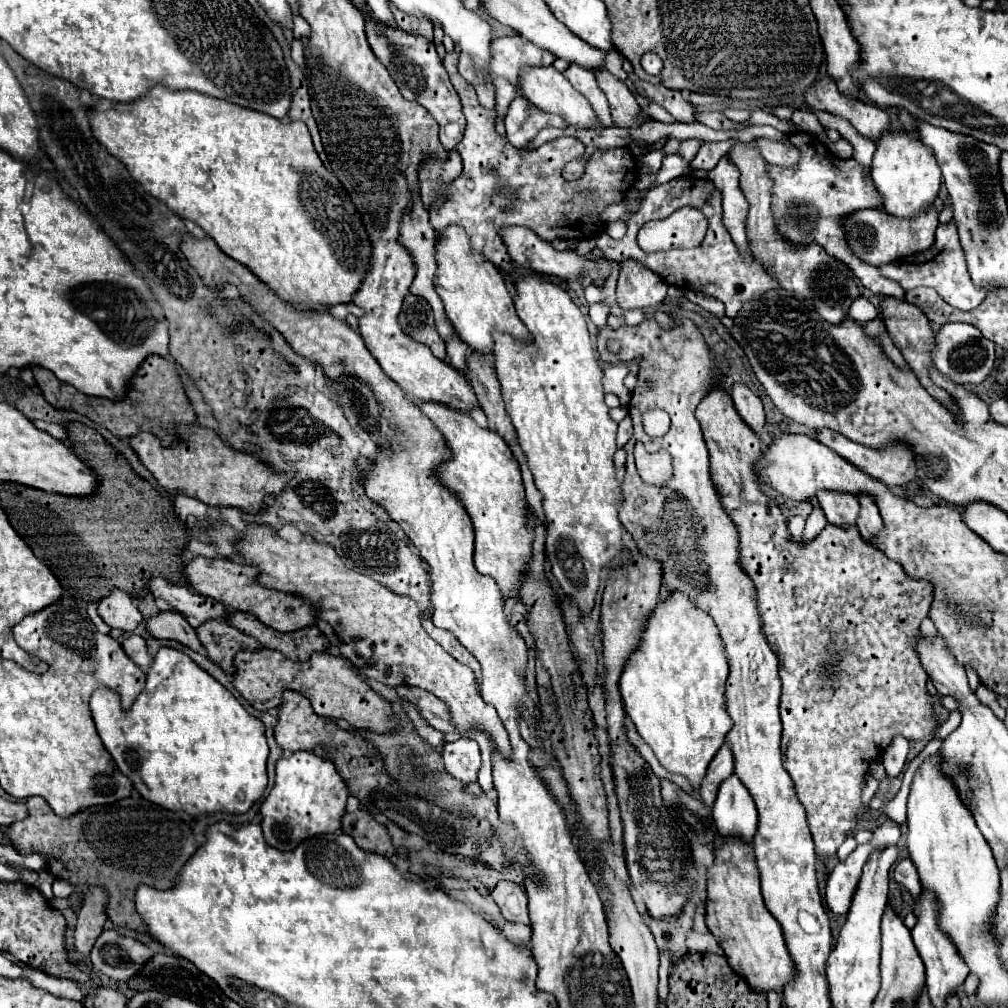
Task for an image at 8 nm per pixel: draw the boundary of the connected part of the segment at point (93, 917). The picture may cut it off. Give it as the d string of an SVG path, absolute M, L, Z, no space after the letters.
M90 889L90 893L86 893L74 929L74 949L82 955L90 953L94 941L102 933L106 921L104 905L106 905L106 895L102 893L102 889Z

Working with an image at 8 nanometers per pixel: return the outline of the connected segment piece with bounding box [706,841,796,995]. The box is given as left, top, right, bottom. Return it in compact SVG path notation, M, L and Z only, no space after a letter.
M722 841L722 847L714 855L716 861L708 869L706 925L724 949L730 967L746 979L754 993L782 993L784 987L794 981L796 967L780 923L762 901L760 873L752 849L750 845L742 845L742 841Z

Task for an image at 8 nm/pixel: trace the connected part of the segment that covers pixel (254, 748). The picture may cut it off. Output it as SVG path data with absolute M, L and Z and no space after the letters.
M158 649L146 675L146 687L130 709L122 707L120 697L116 697L112 689L98 687L90 695L90 711L98 735L118 769L134 783L144 799L150 799L164 809L186 811L194 817L208 811L244 813L262 797L268 785L268 745L262 721L252 717L228 689L178 649Z

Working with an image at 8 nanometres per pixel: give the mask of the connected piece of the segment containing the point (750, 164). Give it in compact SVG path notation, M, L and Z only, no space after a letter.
M752 139L750 143L734 141L734 147L726 153L726 157L740 171L740 189L750 205L746 217L746 235L754 259L768 271L768 275L772 275L778 281L782 289L792 293L798 301L802 301L804 307L818 313L824 321L828 321L830 325L840 325L842 321L846 321L852 301L856 301L862 295L858 289L860 281L856 279L852 269L846 263L828 255L826 249L822 249L818 243L794 245L778 231L772 211L774 181L768 173L768 163L760 155L756 139Z

